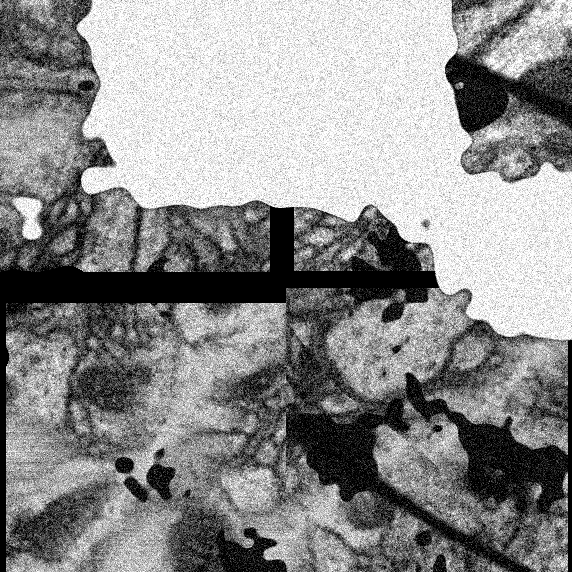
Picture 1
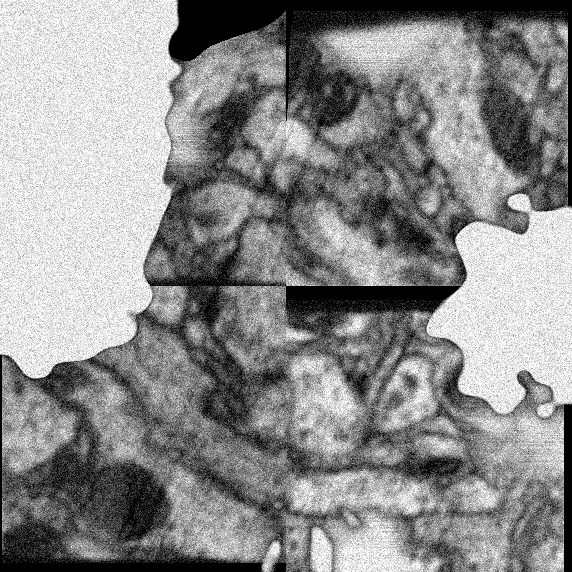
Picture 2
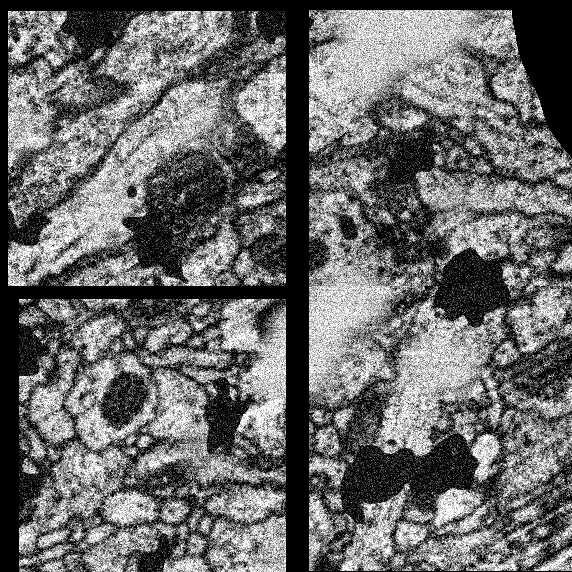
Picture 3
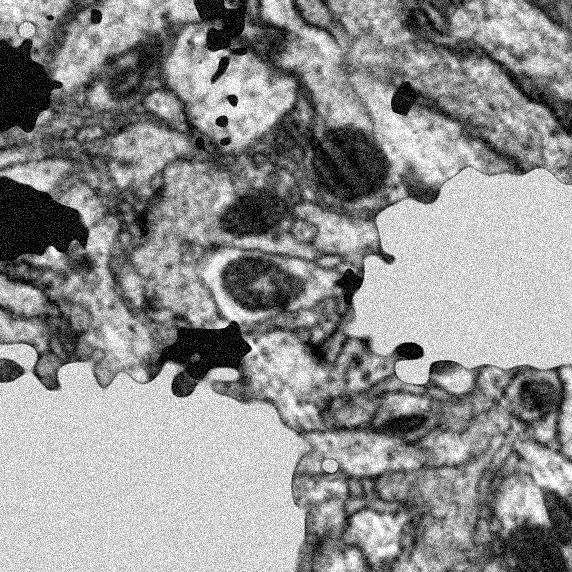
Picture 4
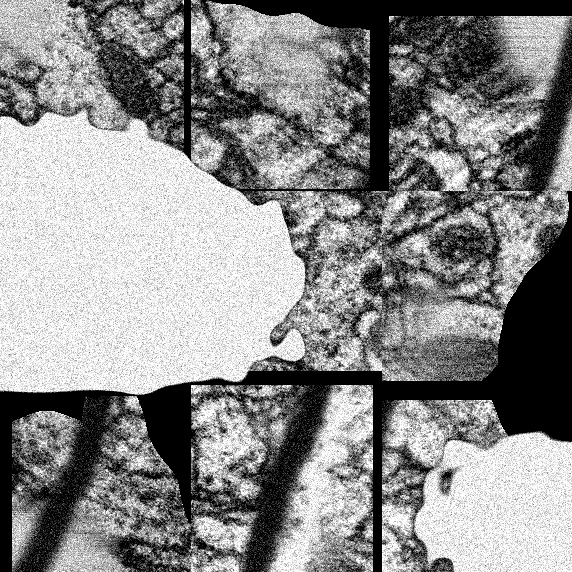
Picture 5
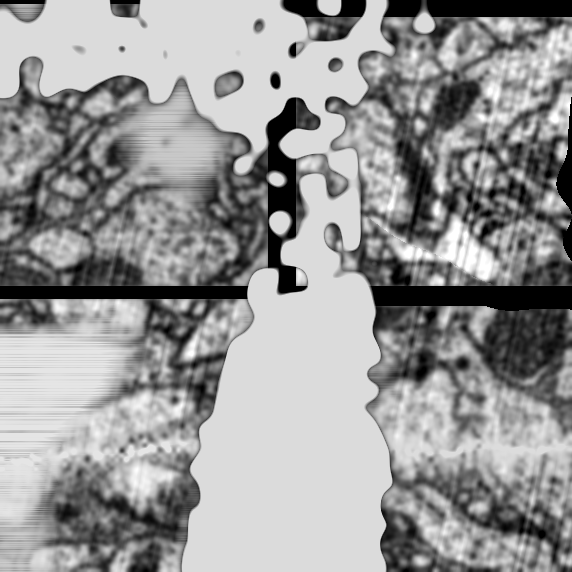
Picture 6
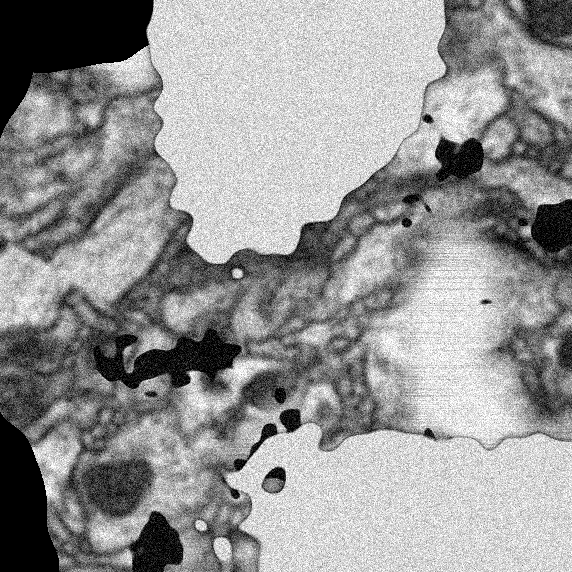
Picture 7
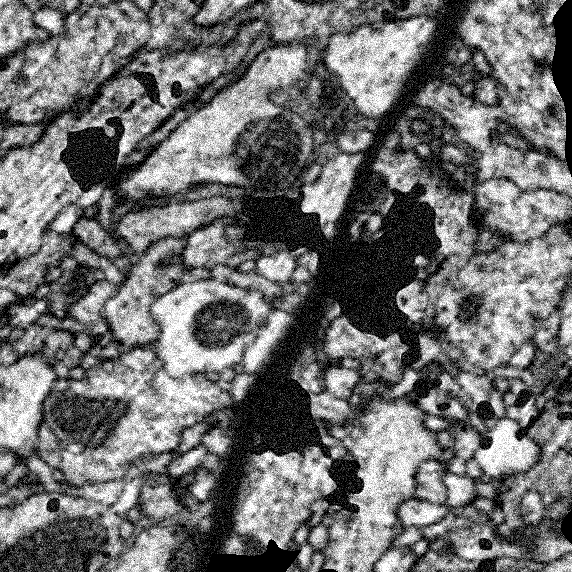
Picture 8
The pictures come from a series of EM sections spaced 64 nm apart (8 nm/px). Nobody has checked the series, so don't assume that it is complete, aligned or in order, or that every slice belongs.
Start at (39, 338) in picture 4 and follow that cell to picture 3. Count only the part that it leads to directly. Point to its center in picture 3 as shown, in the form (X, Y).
(533, 322)

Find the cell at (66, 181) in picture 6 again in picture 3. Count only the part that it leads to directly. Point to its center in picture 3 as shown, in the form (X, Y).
(124, 508)

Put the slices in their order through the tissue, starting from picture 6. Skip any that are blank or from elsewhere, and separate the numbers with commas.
6, 7, 8, 1, 3, 5, 2, 4

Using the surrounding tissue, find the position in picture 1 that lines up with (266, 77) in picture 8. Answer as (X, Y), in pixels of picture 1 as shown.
(547, 22)

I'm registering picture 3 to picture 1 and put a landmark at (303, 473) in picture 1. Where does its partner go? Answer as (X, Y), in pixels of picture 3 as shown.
(200, 321)

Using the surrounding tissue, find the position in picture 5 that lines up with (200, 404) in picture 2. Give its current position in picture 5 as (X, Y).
(357, 123)

